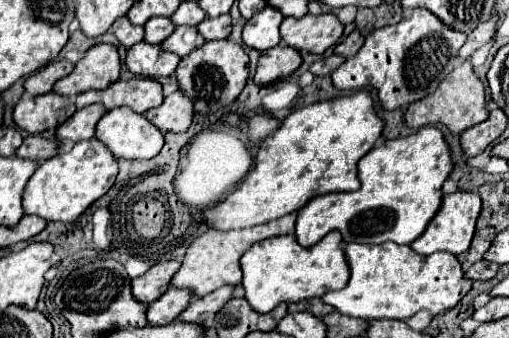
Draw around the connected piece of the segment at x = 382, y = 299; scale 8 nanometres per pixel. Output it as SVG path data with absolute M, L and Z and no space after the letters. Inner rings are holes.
M383 242L379 246L347 244L343 252L351 270L349 284L343 290L327 292L321 298L343 316L355 316L363 320L405 320L419 310L429 310L435 316L455 308L473 284L463 276L459 260L449 252L421 256L413 252L411 246L399 246L395 242Z

